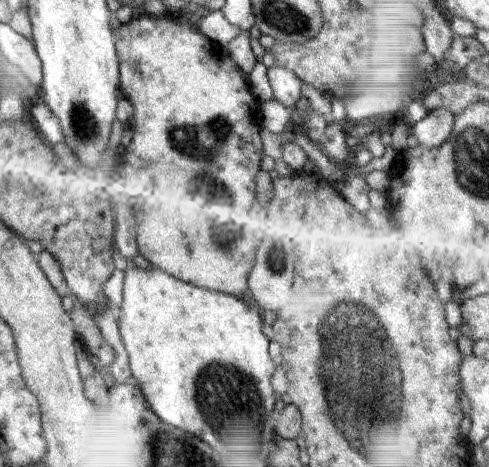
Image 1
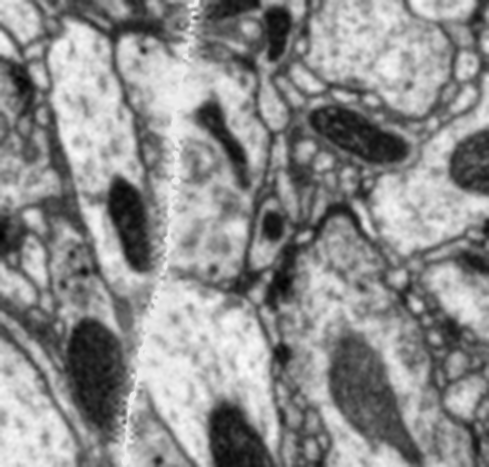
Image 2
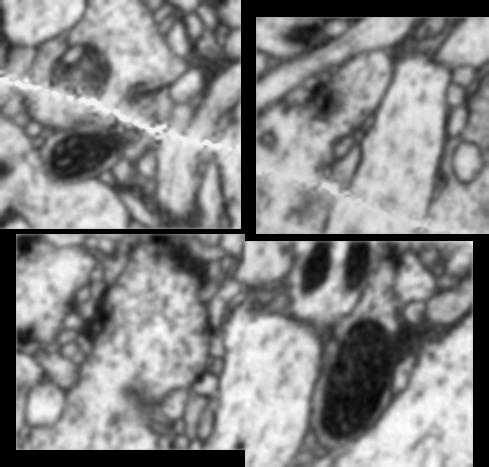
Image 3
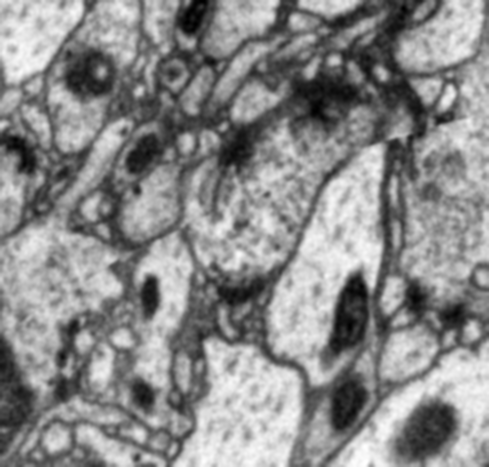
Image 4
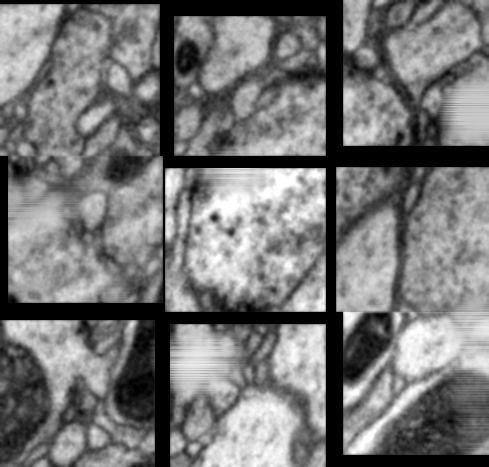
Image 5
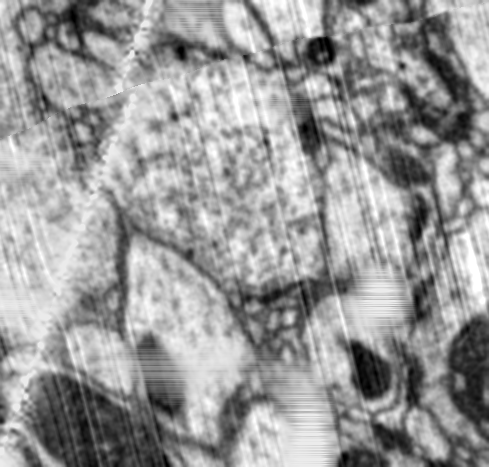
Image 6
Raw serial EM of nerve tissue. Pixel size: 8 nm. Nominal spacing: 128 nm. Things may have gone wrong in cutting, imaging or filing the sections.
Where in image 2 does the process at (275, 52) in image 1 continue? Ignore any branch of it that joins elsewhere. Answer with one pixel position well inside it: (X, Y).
(363, 40)

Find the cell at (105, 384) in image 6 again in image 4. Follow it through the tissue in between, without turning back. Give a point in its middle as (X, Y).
(405, 354)

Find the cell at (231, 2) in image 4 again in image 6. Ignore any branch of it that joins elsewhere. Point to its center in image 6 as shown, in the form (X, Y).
(241, 29)

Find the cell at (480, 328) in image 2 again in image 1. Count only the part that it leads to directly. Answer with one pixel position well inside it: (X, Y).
(480, 313)

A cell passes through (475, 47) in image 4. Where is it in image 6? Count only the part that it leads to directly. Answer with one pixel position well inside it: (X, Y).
(74, 84)

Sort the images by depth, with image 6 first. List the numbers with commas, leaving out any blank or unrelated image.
6, 5, 4, 3, 2, 1

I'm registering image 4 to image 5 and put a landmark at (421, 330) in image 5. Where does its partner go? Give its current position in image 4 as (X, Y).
(390, 349)

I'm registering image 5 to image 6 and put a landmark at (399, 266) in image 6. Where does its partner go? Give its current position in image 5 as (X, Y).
(110, 269)

